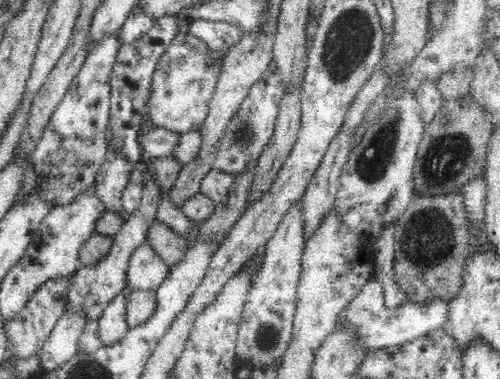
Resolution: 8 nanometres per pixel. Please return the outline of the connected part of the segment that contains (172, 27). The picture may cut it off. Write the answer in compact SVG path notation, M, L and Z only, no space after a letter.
M166 16L159 19L158 25L154 26L145 36L119 48L117 59L108 79L111 84L111 103L105 137L108 147L112 141L114 151L126 157L129 163L140 163L142 149L138 144L138 133L143 122L142 112L153 89L152 79L158 67L158 61L177 35L179 35L177 17Z

